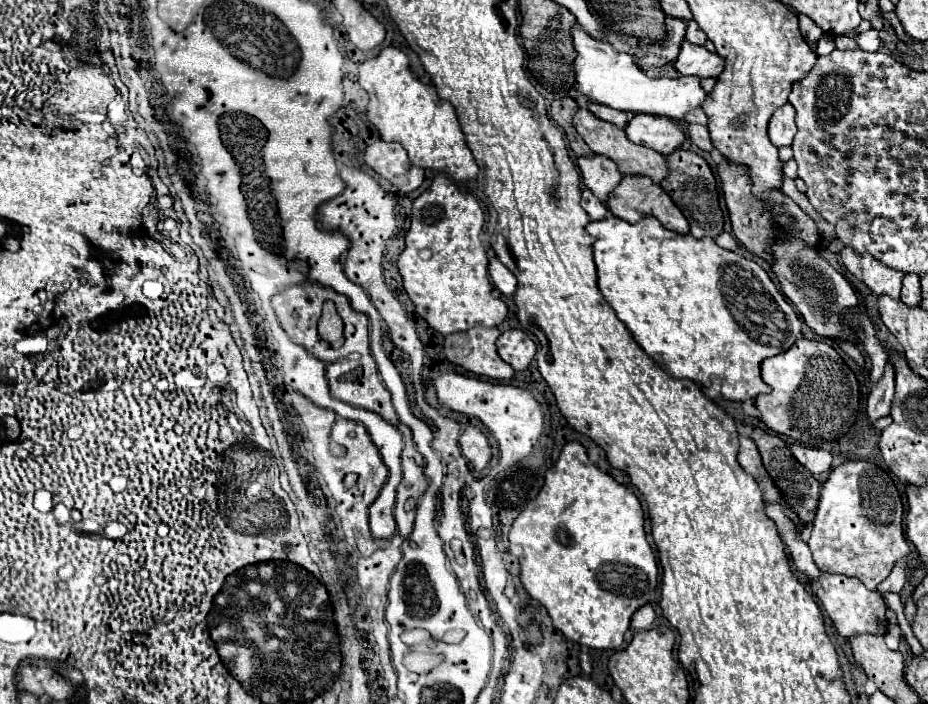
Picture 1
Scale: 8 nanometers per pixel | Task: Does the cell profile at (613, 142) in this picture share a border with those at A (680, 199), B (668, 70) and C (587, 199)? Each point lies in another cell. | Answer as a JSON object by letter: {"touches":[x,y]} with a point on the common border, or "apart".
{"A":{"touches":[667,169]},"B":"apart","C":"apart"}

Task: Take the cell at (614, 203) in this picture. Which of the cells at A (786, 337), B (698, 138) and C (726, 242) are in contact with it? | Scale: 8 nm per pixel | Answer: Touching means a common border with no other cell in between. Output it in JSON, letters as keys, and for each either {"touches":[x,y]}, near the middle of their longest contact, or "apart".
{"A":{"touches":[663,224]},"B":"apart","C":"apart"}

